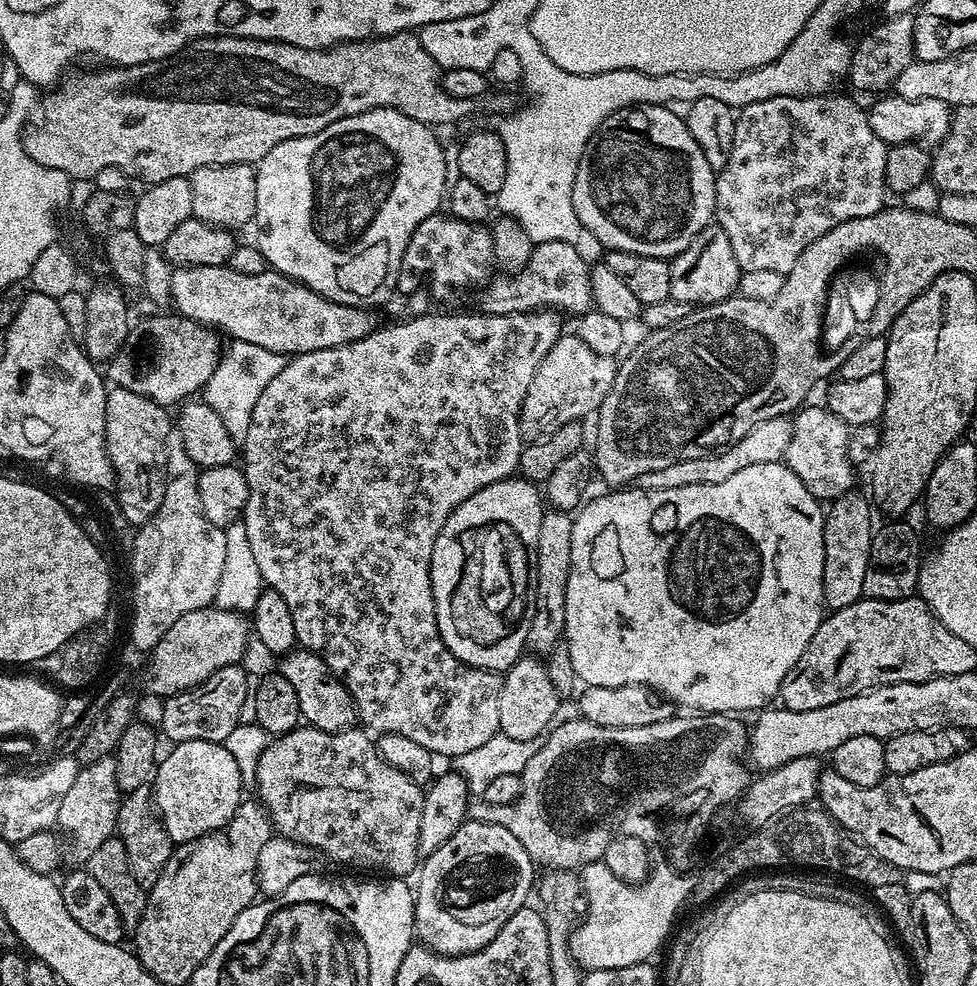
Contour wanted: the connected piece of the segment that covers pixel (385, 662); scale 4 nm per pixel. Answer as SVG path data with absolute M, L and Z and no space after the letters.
M537 310L535 312L511 312L510 314L502 314L501 316L490 316L487 314L477 314L478 316L416 316L413 320L404 320L401 324L388 324L377 327L375 332L366 334L366 338L358 338L349 344L342 346L334 346L326 350L314 350L313 352L302 352L299 356L291 357L285 363L284 369L280 371L272 381L270 386L266 386L262 390L262 398L258 402L258 406L254 406L254 414L250 418L250 430L246 430L246 438L242 441L242 467L244 477L248 483L248 501L244 507L244 515L242 522L246 526L246 534L250 538L250 547L254 553L255 560L258 561L258 570L262 570L262 578L265 585L269 589L277 591L282 596L283 601L290 608L290 615L294 620L294 632L296 634L296 644L301 648L307 648L308 651L318 654L322 658L322 662L326 662L326 666L330 666L330 670L340 681L346 686L346 690L354 698L356 710L359 719L373 733L383 734L402 734L402 738L410 738L410 742L418 742L418 746L426 746L426 750L430 750L437 757L449 756L455 758L467 751L475 750L478 746L482 746L484 742L494 738L500 732L499 724L499 692L501 686L501 677L495 672L484 672L481 668L475 668L469 664L463 664L458 658L454 658L454 654L450 654L450 650L442 642L440 637L440 627L438 626L438 618L436 617L436 607L434 606L434 594L432 593L432 583L430 582L430 558L434 550L434 542L438 538L438 534L442 530L440 520L446 522L446 518L450 518L450 514L454 514L454 510L458 510L458 506L462 506L462 502L466 502L466 498L470 498L474 494L478 494L478 490L482 490L486 486L490 486L499 480L507 480L520 467L520 454L525 445L525 440L520 433L520 411L522 410L522 402L526 398L526 390L530 390L530 384L534 378L538 366L542 362L542 358L546 358L546 354L552 347L556 345L557 338L562 335L560 328L561 317L552 310Z

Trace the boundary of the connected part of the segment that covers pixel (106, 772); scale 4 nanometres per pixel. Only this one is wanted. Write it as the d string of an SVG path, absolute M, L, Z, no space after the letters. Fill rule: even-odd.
M115 755L98 758L81 767L74 778L74 783L70 785L69 792L62 797L62 806L58 806L56 824L66 837L67 855L69 852L74 859L86 862L90 854L94 854L94 850L102 846L102 842L106 842L114 835L121 799L122 793L116 777Z

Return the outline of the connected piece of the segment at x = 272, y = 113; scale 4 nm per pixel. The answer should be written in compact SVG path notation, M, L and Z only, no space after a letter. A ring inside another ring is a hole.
M415 31L399 32L393 36L378 36L370 40L351 40L349 44L335 44L333 48L303 48L302 46L290 46L289 44L283 44L277 40L251 40L250 38L242 38L241 36L207 36L201 40L196 40L192 44L187 44L187 46L183 48L182 51L176 52L172 56L162 58L161 60L146 62L145 64L135 64L134 66L126 66L125 68L104 66L101 67L101 69L101 72L80 72L77 74L77 76L71 76L71 74L65 75L63 79L59 81L58 87L55 90L52 90L57 90L57 92L50 93L49 96L45 98L45 100L43 97L42 112L44 108L44 116L46 119L48 119L48 121L46 121L45 124L41 126L41 128L34 129L35 127L33 127L31 130L25 131L23 133L24 149L28 151L30 158L34 158L34 162L38 162L47 168L62 170L67 176L71 176L77 181L91 181L98 174L98 170L106 170L106 166L118 166L118 170L122 170L133 181L144 180L143 183L145 185L150 185L157 184L158 182L166 182L166 178L178 178L179 176L189 177L192 175L194 170L198 170L202 166L210 166L211 164L250 164L253 166L259 165L260 160L262 158L266 158L266 154L270 154L270 150L274 150L274 146L278 146L290 138L302 138L303 136L309 136L310 134L318 134L318 130L322 130L326 126L330 126L342 118L350 118L354 114L362 114L371 108L393 108L402 114L406 114L406 118L414 118L414 122L422 122L423 124L427 124L429 126L437 126L436 124L456 124L459 122L459 120L466 119L467 116L471 114L472 108L474 108L473 101L463 100L462 98L454 98L450 94L446 94L446 90L444 89L444 85L442 83L442 69L436 65L434 58L430 58L430 54L426 54L426 50L422 46L420 37Z

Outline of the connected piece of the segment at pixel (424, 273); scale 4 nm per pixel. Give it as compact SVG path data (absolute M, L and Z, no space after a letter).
M437 214L423 220L418 230L414 230L402 258L399 287L412 292L416 284L429 276L433 294L448 296L452 288L468 288L471 284L487 285L493 275L494 261L492 234L484 224L467 224L451 214Z

